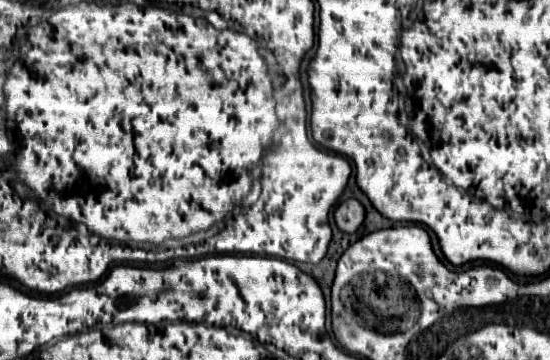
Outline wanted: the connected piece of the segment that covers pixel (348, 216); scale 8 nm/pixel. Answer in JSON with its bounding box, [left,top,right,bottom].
[333,198,365,234]

